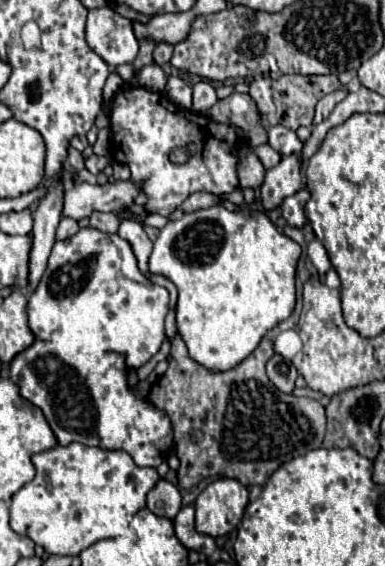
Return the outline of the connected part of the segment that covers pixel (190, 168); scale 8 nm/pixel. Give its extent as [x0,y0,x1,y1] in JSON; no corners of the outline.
[109,84,241,216]

